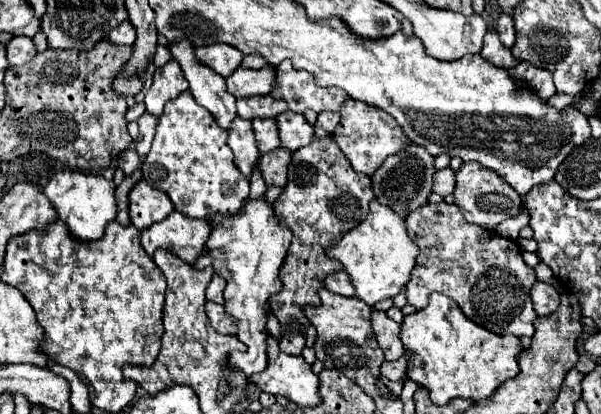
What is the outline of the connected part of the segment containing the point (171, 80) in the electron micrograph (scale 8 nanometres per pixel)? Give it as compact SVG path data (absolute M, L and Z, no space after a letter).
M170 59L160 71L154 73L152 87L148 89L148 93L144 97L146 111L154 117L160 117L166 101L178 97L186 89L188 89L188 83L184 79L184 73L182 73L178 61Z

